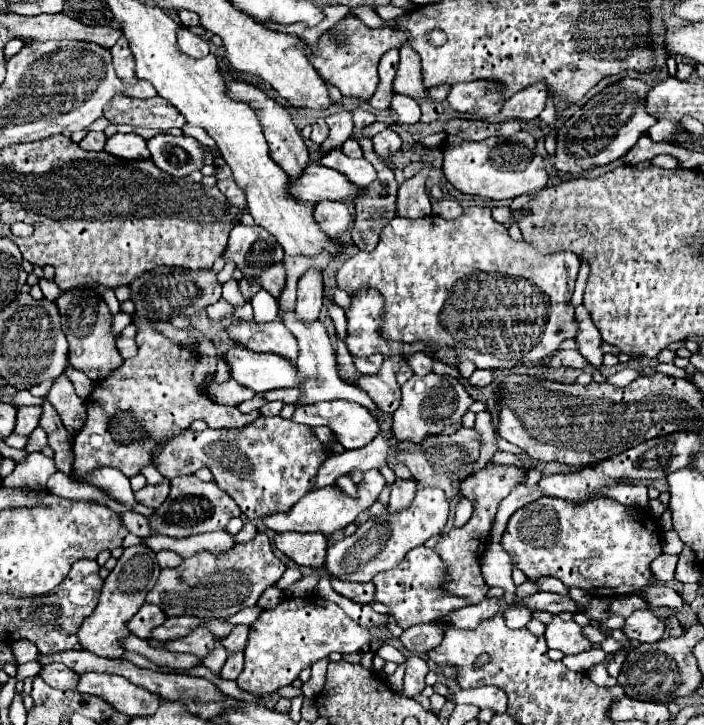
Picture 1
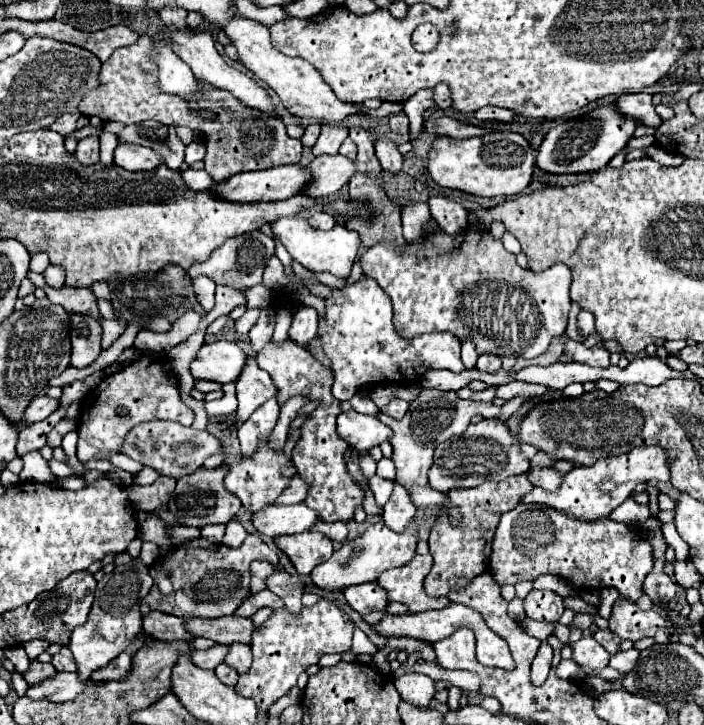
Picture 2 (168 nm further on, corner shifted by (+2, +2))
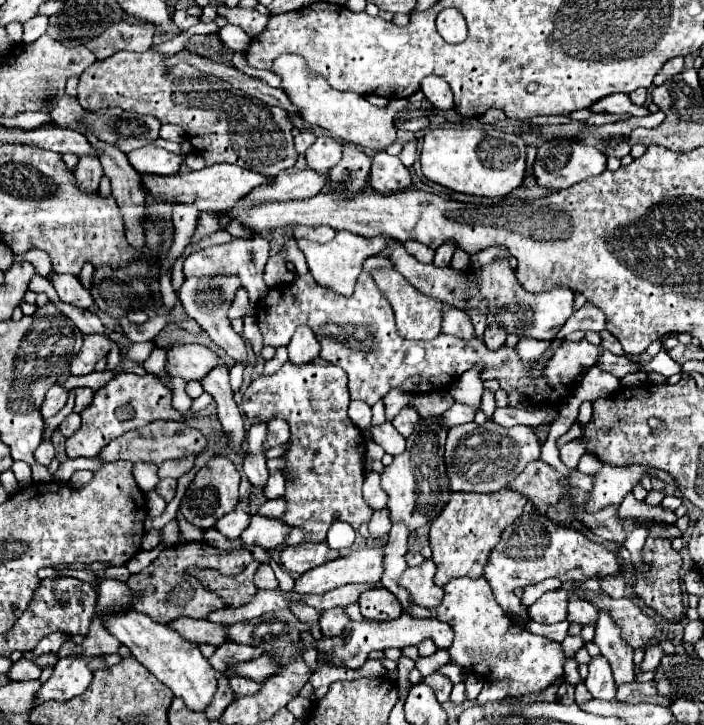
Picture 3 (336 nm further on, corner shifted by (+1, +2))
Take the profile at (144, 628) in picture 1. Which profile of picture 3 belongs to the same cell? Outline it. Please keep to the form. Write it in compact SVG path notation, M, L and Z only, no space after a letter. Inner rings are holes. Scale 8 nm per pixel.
M178 617L176 621L170 621L170 629L178 631L184 639L188 639L192 643L212 643L216 647L226 641L224 627L226 625L188 619L188 617Z

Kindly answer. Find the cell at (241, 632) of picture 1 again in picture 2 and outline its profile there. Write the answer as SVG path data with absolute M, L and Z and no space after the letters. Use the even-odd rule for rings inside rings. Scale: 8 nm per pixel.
M231 645L229 647L229 657L225 657L225 663L235 669L239 675L245 675L251 665L251 647L249 645Z

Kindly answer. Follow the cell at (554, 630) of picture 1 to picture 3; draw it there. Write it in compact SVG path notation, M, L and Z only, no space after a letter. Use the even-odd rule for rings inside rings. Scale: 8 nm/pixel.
M604 655L592 657L592 661L588 663L588 677L584 679L584 683L596 699L614 699L616 693L614 675L610 661Z

